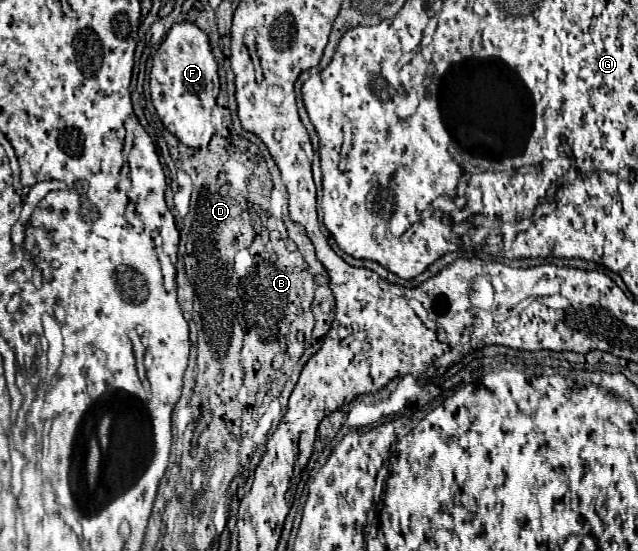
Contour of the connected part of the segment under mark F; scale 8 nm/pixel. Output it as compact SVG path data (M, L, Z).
M191 22L175 24L159 46L151 68L151 100L163 126L185 146L205 148L215 132L211 110L219 94L217 60L211 52L209 38Z

